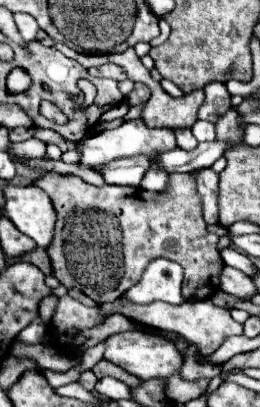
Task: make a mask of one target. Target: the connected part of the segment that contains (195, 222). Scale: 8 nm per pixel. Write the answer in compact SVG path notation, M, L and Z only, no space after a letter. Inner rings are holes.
M196 172L172 174L168 192L164 194L134 186L92 186L72 174L44 174L38 178L34 184L52 198L58 214L56 234L48 246L54 276L68 290L78 288L96 304L106 304L118 300L128 288L138 284L152 260L168 258L184 268L182 298L186 302L212 296L220 286L224 260L218 252L218 236L206 230L202 218ZM112 240L120 244L114 246Z

